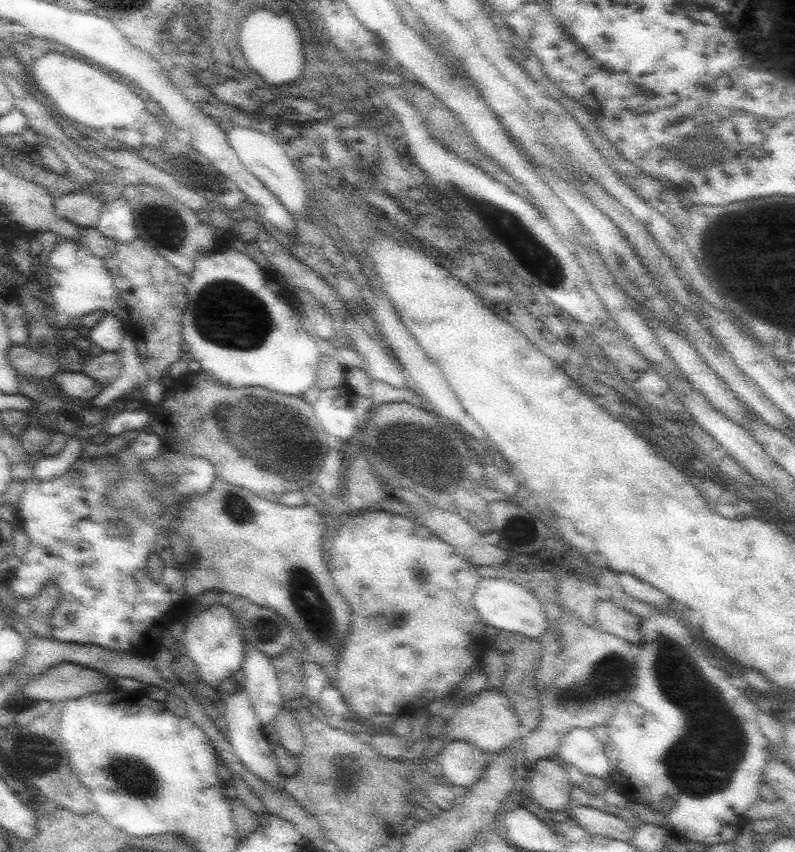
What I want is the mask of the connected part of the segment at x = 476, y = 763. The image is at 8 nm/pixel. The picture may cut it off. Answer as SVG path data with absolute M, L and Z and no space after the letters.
M453 740L445 744L441 754L437 756L437 762L443 768L443 776L449 782L449 786L463 786L471 788L481 776L483 770L487 770L487 764L493 756L475 744Z

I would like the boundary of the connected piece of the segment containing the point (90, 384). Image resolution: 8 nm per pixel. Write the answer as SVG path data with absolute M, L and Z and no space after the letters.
M61 372L53 376L53 382L57 384L57 388L65 394L65 400L91 400L99 394L99 390L103 390L105 386L101 386L99 382L95 382L93 378L85 376L83 372Z

